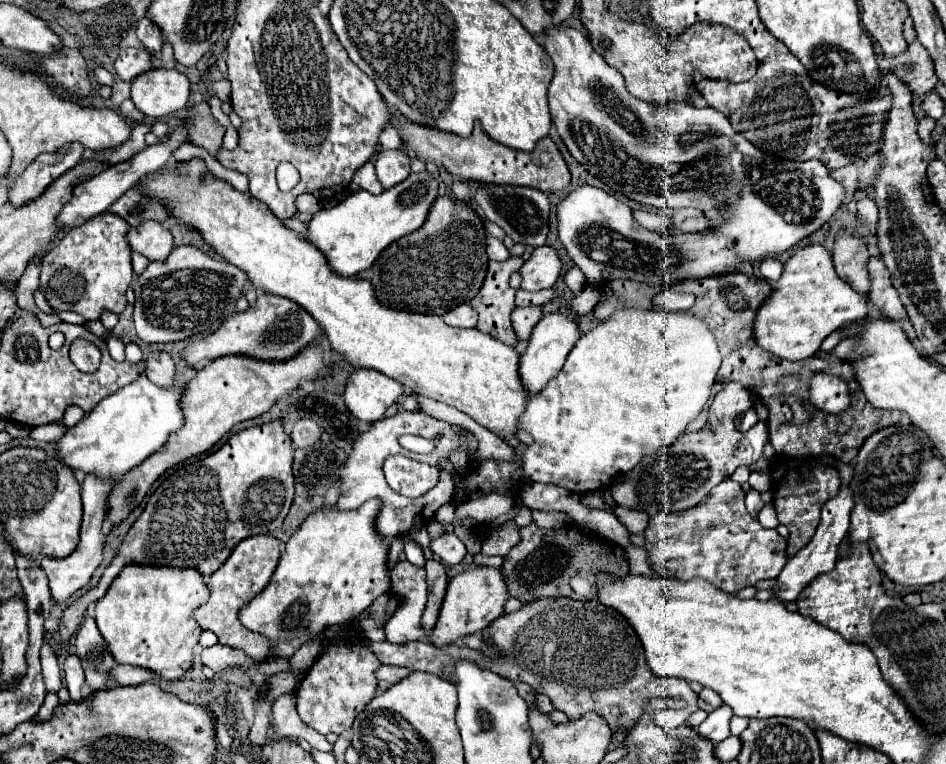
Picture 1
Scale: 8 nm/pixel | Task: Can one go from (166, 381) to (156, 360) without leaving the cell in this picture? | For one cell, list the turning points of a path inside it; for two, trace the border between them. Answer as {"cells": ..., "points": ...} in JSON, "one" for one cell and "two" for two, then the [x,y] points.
{"cells":"one","points":[[162,373]]}

